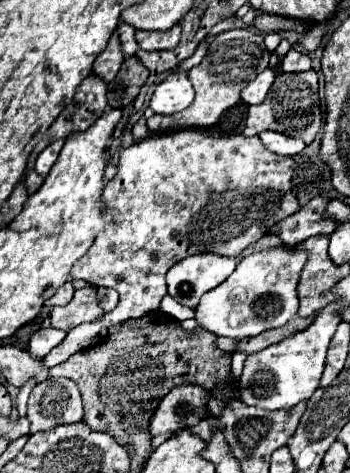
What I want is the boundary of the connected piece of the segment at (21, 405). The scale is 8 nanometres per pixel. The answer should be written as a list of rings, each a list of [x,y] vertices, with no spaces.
[[[29,382],[29,386],[21,386],[21,392],[17,396],[17,410],[19,410],[19,416],[25,416],[25,410],[27,410],[27,398],[29,398],[29,392],[33,390],[35,382]]]

